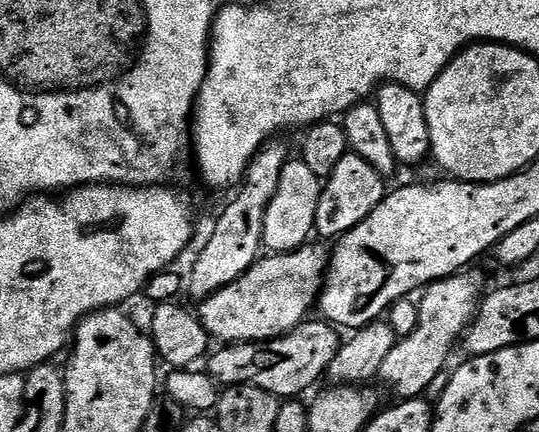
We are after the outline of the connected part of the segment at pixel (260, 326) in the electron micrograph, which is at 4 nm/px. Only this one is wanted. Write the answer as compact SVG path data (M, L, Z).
M315 243L302 245L293 253L261 256L238 280L199 302L198 316L209 338L217 337L220 343L272 341L301 325L317 304L329 256L327 248Z

